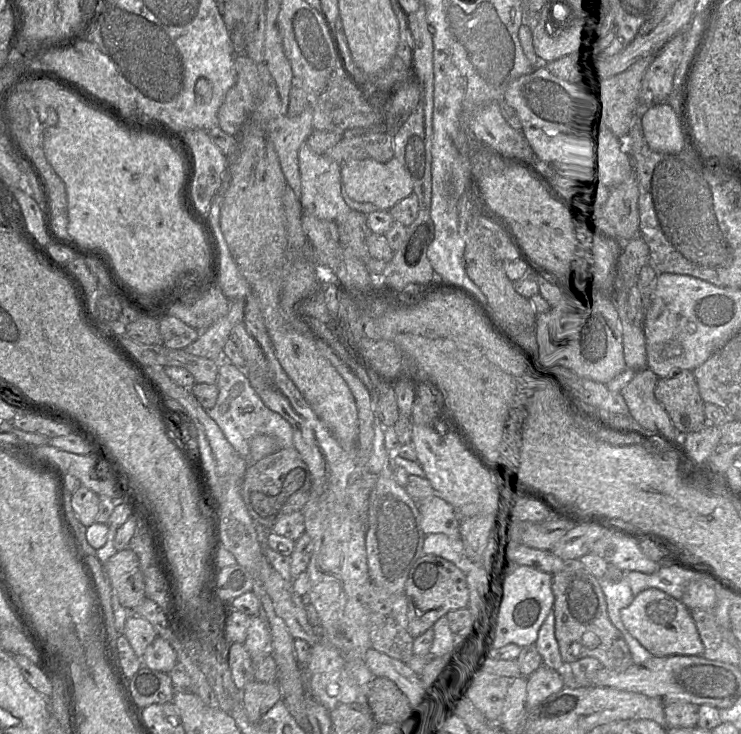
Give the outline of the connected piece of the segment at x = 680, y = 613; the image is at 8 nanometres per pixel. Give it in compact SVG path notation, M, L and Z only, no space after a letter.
M648 588L634 597L631 604L620 611L626 630L654 657L673 655L701 656L704 645L688 608L680 601L657 588Z

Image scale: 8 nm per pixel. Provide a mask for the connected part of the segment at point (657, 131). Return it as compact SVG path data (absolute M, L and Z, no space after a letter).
M662 102L641 109L641 123L643 134L648 146L657 152L678 154L685 149L686 129L677 104L675 109L671 104Z

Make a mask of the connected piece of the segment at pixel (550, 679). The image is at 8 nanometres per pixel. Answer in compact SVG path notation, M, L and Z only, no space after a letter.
M541 665L527 677L527 708L533 708L550 695L563 688L563 679L559 671Z

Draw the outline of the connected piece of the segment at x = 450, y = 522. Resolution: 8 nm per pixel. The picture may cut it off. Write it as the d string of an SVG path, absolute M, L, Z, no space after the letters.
M432 496L418 505L421 529L425 536L443 534L453 540L460 540L460 519L451 505L438 496Z

